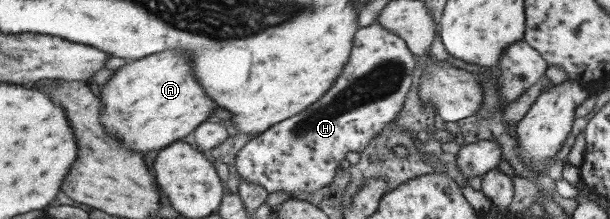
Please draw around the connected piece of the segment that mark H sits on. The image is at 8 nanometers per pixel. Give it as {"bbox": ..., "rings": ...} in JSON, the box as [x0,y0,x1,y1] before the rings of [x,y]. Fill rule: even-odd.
{"bbox":[234,22,416,195],"rings":[[[374,22],[355,30],[351,46],[348,64],[342,68],[342,74],[338,76],[338,80],[334,80],[334,86],[324,92],[323,97],[304,108],[304,112],[298,112],[296,116],[257,133],[235,153],[234,168],[240,180],[260,186],[268,194],[282,192],[291,195],[295,191],[318,191],[334,179],[336,167],[345,159],[347,152],[362,152],[371,138],[386,129],[398,116],[404,97],[412,86],[412,74],[416,66],[405,42]]]}

